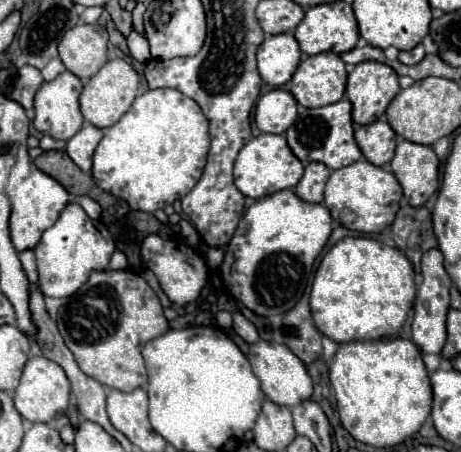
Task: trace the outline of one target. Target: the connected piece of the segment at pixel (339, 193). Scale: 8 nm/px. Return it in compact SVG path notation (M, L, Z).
M360 159L348 167L332 171L326 183L324 205L330 209L332 219L336 219L340 225L358 233L380 233L394 221L400 207L400 199L402 187L398 179L390 171L384 171L382 167Z

